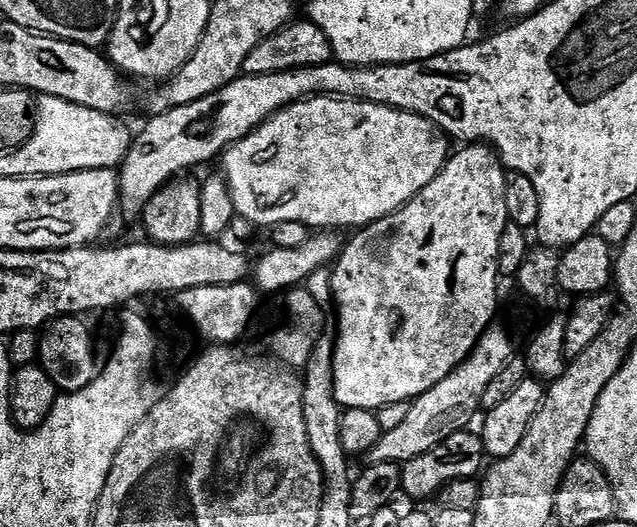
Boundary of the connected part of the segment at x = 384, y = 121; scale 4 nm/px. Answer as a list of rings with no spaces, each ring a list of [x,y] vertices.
[[[312,95],[294,101],[262,121],[245,139],[222,154],[221,175],[227,180],[236,214],[252,226],[305,223],[311,231],[358,230],[407,205],[443,170],[449,138],[427,117],[372,101]]]

